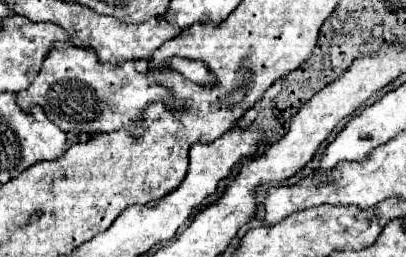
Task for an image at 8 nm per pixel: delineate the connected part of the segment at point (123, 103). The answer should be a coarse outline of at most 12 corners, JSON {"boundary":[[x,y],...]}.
{"boundary":[[57,43],[17,95],[65,133],[141,123],[173,91]]}

